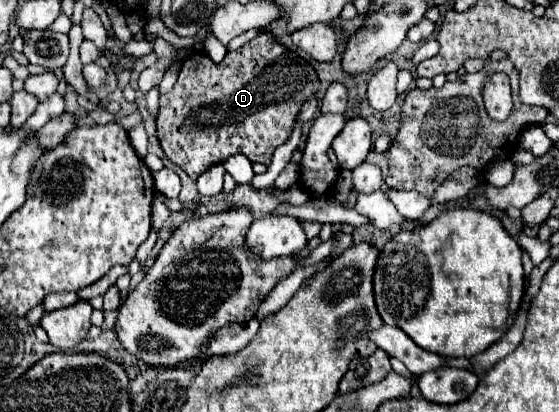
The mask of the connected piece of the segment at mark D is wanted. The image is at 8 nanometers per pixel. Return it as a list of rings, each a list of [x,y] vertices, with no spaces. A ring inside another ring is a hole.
[[[257,36],[239,50],[227,52],[221,64],[215,64],[205,52],[193,52],[183,60],[175,88],[161,96],[161,110],[157,116],[157,136],[165,156],[185,170],[195,182],[207,168],[241,152],[251,162],[271,164],[277,146],[285,144],[303,102],[317,94],[319,78],[311,64],[303,62],[295,52],[283,48],[273,36]]]

